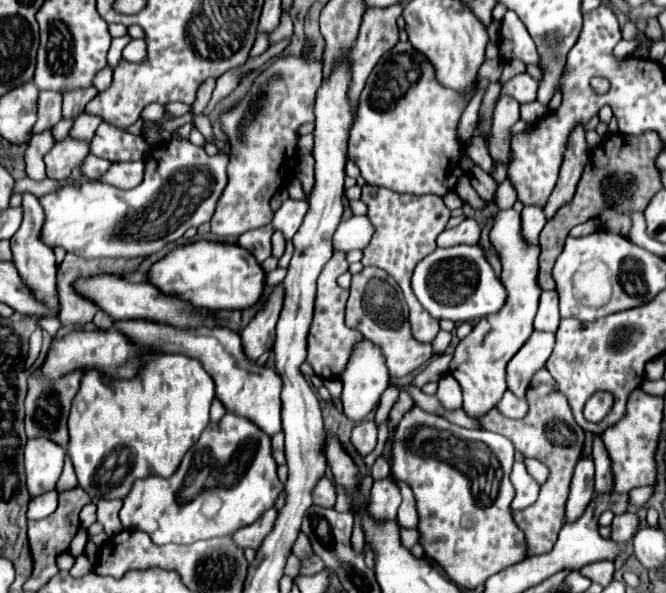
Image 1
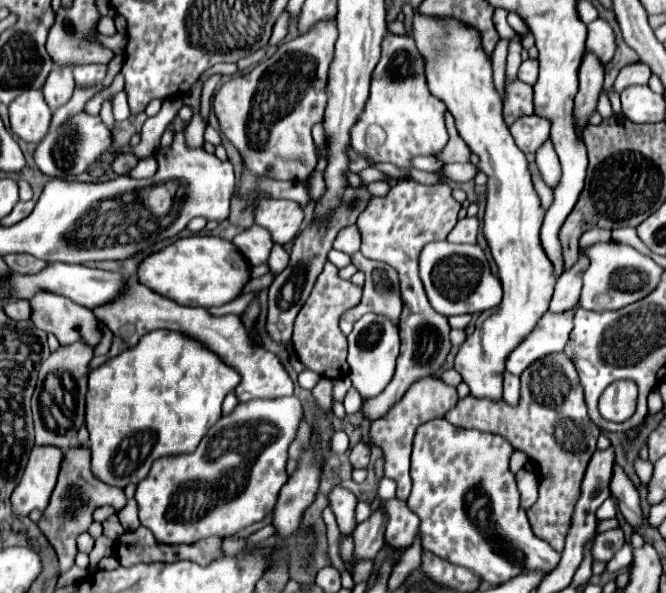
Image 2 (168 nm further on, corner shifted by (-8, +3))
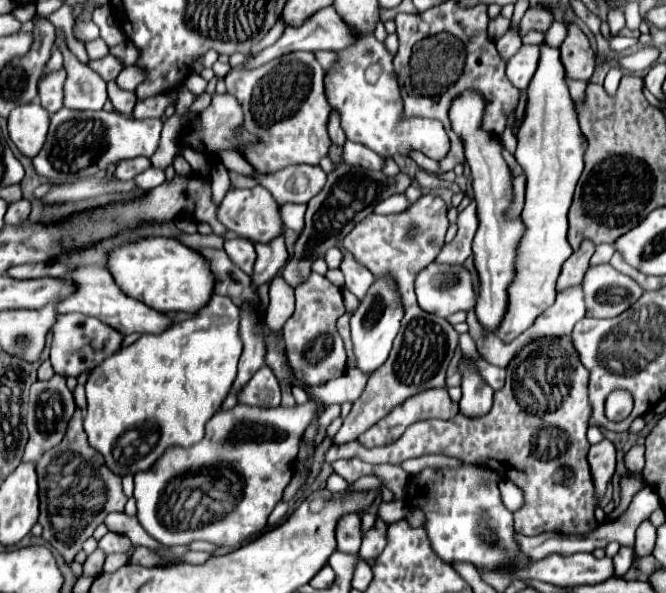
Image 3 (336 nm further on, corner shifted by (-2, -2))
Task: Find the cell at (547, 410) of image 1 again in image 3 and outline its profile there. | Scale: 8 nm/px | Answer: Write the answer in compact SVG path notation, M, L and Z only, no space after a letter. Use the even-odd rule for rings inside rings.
M544 338L536 340L510 362L506 368L506 386L494 394L494 406L482 418L468 418L464 414L456 414L450 420L424 420L406 428L402 438L398 438L390 446L380 446L374 450L362 448L356 440L346 444L332 444L324 456L328 464L340 458L360 458L370 464L400 464L408 458L418 458L424 454L444 454L454 456L470 464L486 466L500 476L514 480L524 492L524 506L514 512L514 530L524 536L538 536L544 532L560 532L560 534L588 534L598 526L594 518L594 486L590 478L590 468L586 462L586 454L590 442L586 438L590 406L586 398L586 368L578 362L578 354L574 354L574 346L570 346L570 338Z

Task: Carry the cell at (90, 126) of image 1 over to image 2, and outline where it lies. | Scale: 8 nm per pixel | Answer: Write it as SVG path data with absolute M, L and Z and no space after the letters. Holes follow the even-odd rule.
M120 91L114 95L114 101L112 101L112 111L114 111L114 119L116 121L124 121L130 117L130 107L128 107L128 101L126 101L126 93Z

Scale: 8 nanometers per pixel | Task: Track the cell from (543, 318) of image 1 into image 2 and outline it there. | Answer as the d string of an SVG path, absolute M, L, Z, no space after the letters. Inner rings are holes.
M582 253L576 265L572 265L572 269L562 273L562 277L556 281L556 287L554 287L550 311L560 313L564 309L572 309L578 303L580 287L582 287L582 273L586 267L588 267L588 257Z

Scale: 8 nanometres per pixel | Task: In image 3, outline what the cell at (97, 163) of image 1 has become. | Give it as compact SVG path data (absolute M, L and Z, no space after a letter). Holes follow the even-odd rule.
M140 156L140 158L130 158L130 160L122 160L122 162L118 162L118 166L116 166L116 172L114 172L114 176L118 178L118 180L132 180L136 174L140 174L142 170L146 170L150 166L150 160L148 158L144 158L144 156Z

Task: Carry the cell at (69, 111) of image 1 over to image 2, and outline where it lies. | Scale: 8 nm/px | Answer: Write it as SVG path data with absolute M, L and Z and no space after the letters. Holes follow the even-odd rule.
M78 65L74 69L74 79L78 85L92 85L96 81L102 81L108 73L108 65Z

